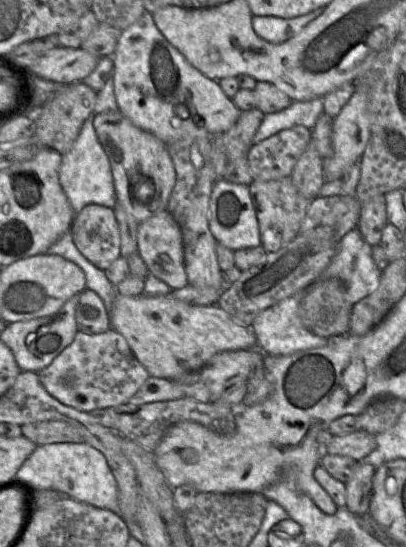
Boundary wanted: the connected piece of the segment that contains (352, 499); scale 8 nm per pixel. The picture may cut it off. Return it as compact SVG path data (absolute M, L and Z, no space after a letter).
M366 460L358 461L351 478L345 483L345 507L353 514L368 513L372 493L372 481L376 467Z

